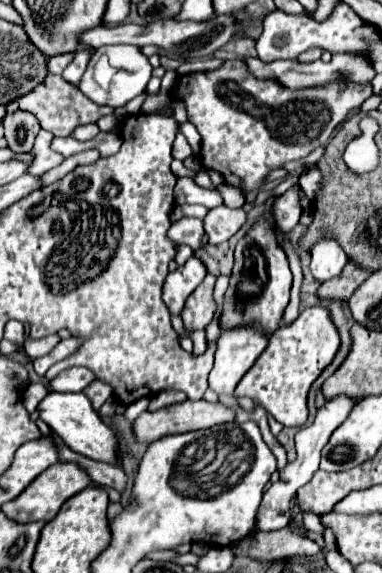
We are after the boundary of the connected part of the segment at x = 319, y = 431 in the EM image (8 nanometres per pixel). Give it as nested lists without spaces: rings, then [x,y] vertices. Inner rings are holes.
[[[338,394],[334,398],[326,398],[326,402],[318,408],[318,414],[314,418],[314,422],[310,426],[304,426],[298,430],[296,434],[296,450],[298,450],[298,458],[294,462],[290,462],[282,472],[280,472],[280,480],[274,482],[266,492],[264,492],[264,498],[262,498],[262,504],[260,504],[260,510],[258,510],[258,528],[260,530],[280,530],[280,528],[286,528],[288,522],[290,522],[290,502],[292,498],[296,496],[298,488],[304,486],[306,482],[310,482],[312,474],[318,470],[318,464],[320,464],[320,450],[328,444],[332,432],[348,418],[350,410],[354,408],[356,400],[354,398],[348,398],[344,394]]]

